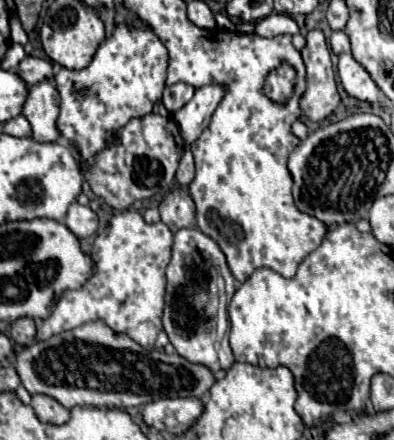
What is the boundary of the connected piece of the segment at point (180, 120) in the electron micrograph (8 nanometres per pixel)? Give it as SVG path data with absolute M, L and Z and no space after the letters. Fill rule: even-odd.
M220 84L202 86L194 92L194 98L188 102L188 106L184 106L176 114L172 114L172 118L180 126L180 136L184 138L184 142L188 146L204 132L204 128L208 126L210 116L216 110L216 106L220 104L224 92L226 92L226 88Z

